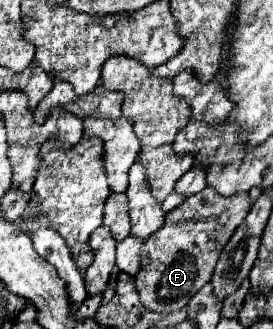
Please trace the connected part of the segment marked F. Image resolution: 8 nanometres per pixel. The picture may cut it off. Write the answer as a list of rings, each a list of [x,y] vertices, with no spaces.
[[[206,187],[188,197],[182,205],[166,213],[162,229],[152,233],[142,249],[142,269],[136,275],[140,301],[160,313],[172,313],[188,305],[188,301],[212,279],[216,261],[230,241],[236,227],[250,213],[252,201],[248,193],[222,197],[216,189]]]

